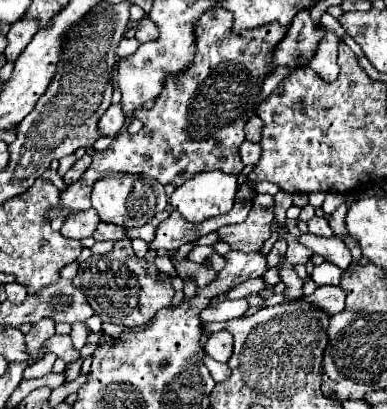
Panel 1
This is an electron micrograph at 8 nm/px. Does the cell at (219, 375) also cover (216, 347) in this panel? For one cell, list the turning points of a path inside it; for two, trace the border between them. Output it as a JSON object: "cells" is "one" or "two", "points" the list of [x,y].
{"cells":"two","points":[[206,353],[207,355],[209,355],[209,357],[215,359],[215,361],[227,364]]}

